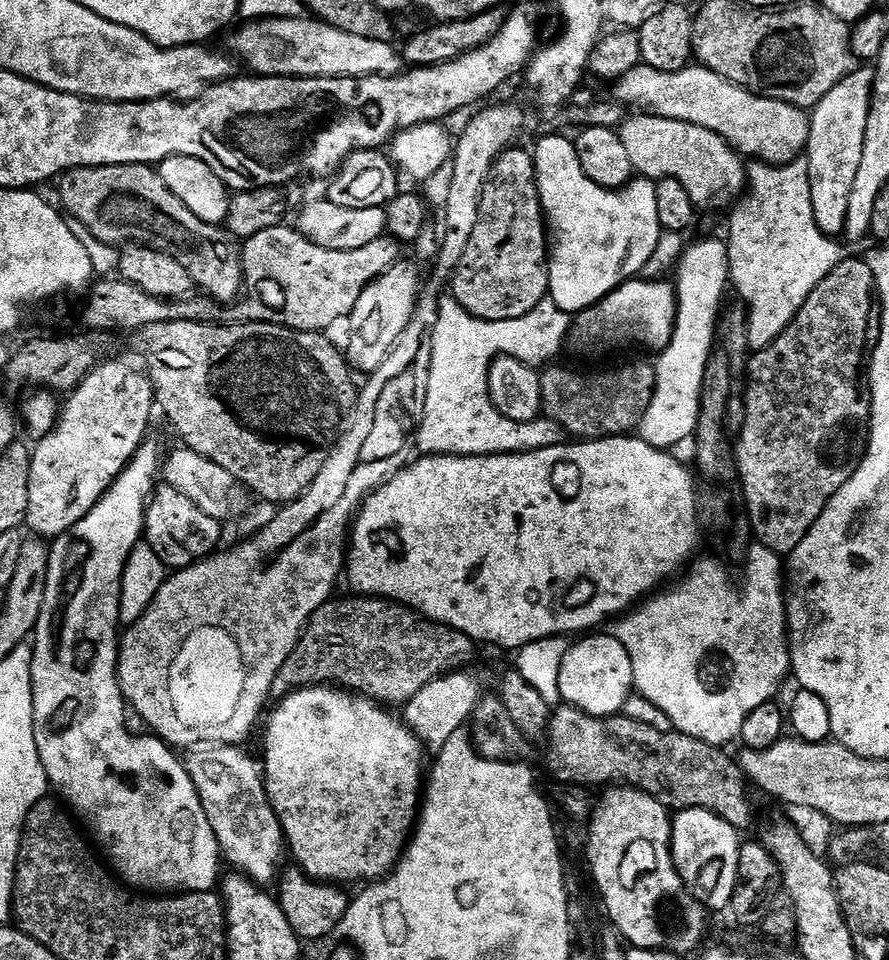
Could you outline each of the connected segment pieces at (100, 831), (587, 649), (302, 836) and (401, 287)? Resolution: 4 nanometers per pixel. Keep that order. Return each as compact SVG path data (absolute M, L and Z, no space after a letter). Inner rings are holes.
M145 442L141 444L140 449L136 451L135 456L133 456L132 459L128 461L128 465L124 468L123 474L121 474L120 477L118 477L118 479L112 483L112 487L109 488L108 493L104 496L101 496L100 501L98 501L98 503L94 506L94 510L90 510L90 514L86 514L86 518L82 518L82 522L75 524L75 526L73 526L70 531L68 531L67 536L58 536L51 541L50 551L48 553L48 577L46 578L46 586L44 587L44 601L40 607L40 617L36 623L34 643L32 644L32 697L34 698L34 734L36 735L36 741L38 742L38 754L42 758L42 766L48 775L49 785L51 785L55 791L56 788L58 791L60 791L61 797L59 796L59 799L63 801L63 803L67 805L67 807L71 809L73 813L80 812L81 817L79 816L79 819L81 821L84 819L86 823L92 824L93 834L96 835L98 839L100 839L100 844L102 847L104 847L105 853L103 852L103 855L105 857L108 855L109 858L112 859L113 865L111 864L111 867L118 873L119 879L121 881L127 882L132 886L139 886L145 893L148 894L183 894L185 892L210 892L217 887L218 881L222 876L222 871L220 872L220 864L222 865L222 853L220 851L220 843L217 842L214 830L210 826L210 818L206 818L206 810L198 798L198 790L190 778L190 774L188 773L185 761L183 759L179 760L179 758L176 757L179 755L177 755L177 753L173 751L169 745L165 744L163 740L157 738L155 735L147 734L148 736L135 736L135 734L132 733L130 729L128 729L128 720L126 717L124 717L124 712L126 713L126 701L124 698L124 692L120 689L120 680L116 677L116 663L120 660L121 642L121 637L118 635L118 633L122 628L120 622L120 587L122 586L122 578L124 577L124 571L126 570L126 562L130 558L130 554L135 550L136 545L141 543L144 534L144 516L148 513L149 501L151 500L152 494L156 491L157 487L158 460L156 464L156 448L151 444L151 442Z
M600 634L585 635L569 647L562 670L558 670L559 699L567 707L577 708L591 716L619 716L634 695L630 654L616 636L596 635Z
M313 686L311 688L298 688L288 693L279 701L280 705L272 712L268 720L268 729L264 732L264 756L262 755L262 771L264 773L264 785L268 791L268 801L272 804L280 824L284 828L284 838L290 849L295 863L300 871L326 884L337 886L349 886L348 884L360 884L375 882L384 879L395 870L400 863L400 857L404 849L408 847L414 825L418 820L418 813L422 808L422 788L420 792L420 779L425 779L426 764L424 768L424 756L426 749L416 737L415 732L404 723L399 715L391 716L387 707L381 706L374 700L368 700L364 696L357 696L339 686Z
M401 262L366 286L350 317L350 324L356 329L348 340L346 356L353 369L361 368L364 374L371 374L378 370L378 366L382 366L382 362L386 362L390 350L396 345L402 330L406 330L414 314L421 284L422 280L416 277L415 266Z

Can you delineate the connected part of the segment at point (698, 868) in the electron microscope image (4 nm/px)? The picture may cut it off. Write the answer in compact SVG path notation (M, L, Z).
M691 808L676 812L672 822L672 857L684 885L699 904L709 913L731 909L738 882L738 856L742 843L741 833L730 822L705 808Z

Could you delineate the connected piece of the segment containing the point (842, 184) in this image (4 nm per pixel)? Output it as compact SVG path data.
M860 66L848 73L818 102L810 112L810 134L806 163L810 178L810 202L814 206L814 222L825 237L840 236L846 226L846 209L850 207L850 189L862 162L862 142L866 138L866 118L872 105L873 69Z

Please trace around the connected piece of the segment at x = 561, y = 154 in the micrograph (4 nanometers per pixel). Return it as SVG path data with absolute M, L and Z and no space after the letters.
M561 134L542 137L534 147L534 159L540 204L544 208L546 228L550 233L548 295L551 303L561 312L579 314L600 303L625 280L639 277L643 273L640 271L651 262L662 237L656 186L647 178L633 178L624 187L615 190L598 186L586 178L575 143Z

